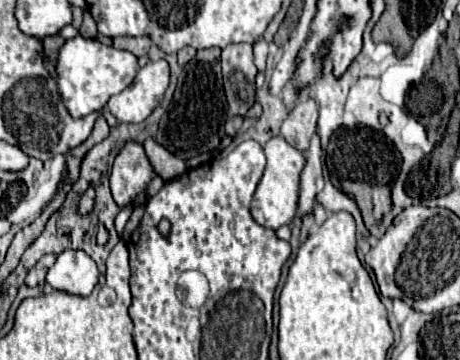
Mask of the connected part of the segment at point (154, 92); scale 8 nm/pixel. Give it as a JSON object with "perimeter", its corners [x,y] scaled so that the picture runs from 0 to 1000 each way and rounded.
{"perimeter":[[[359,164],[324,169],[276,247],[237,275],[233,297],[263,342],[307,342],[350,286],[363,236],[367,175]]]}

